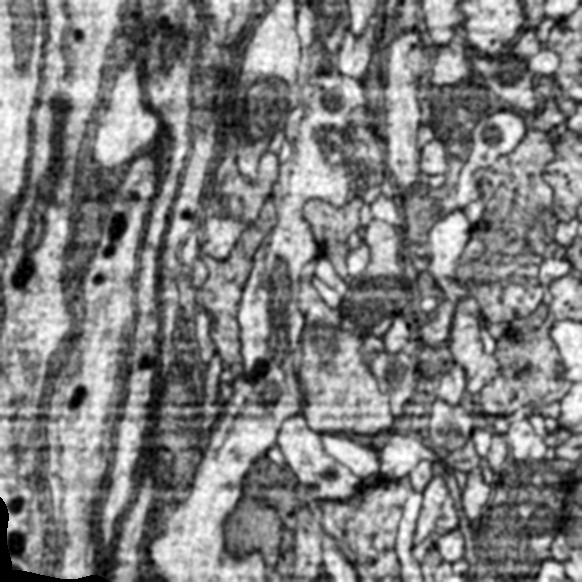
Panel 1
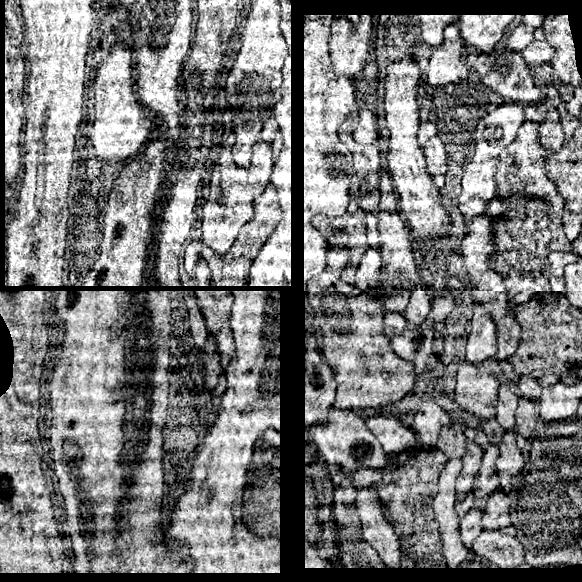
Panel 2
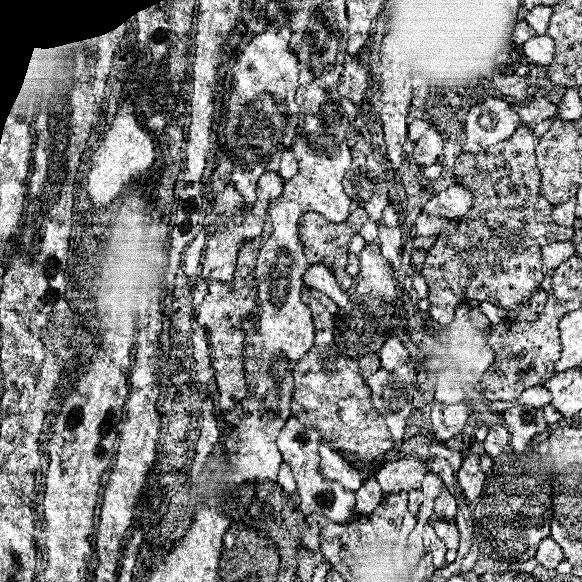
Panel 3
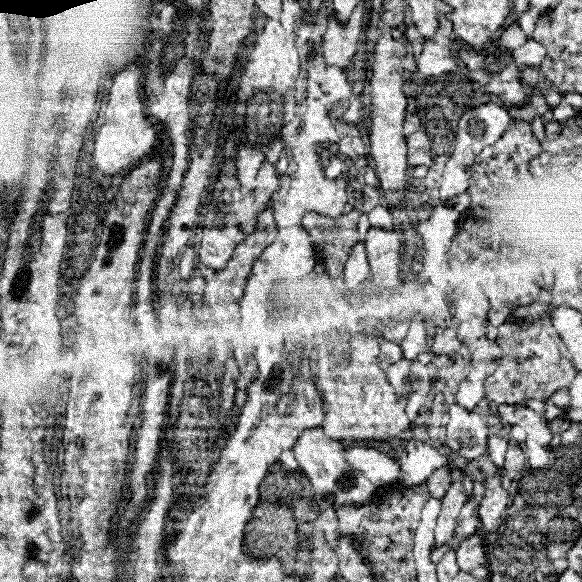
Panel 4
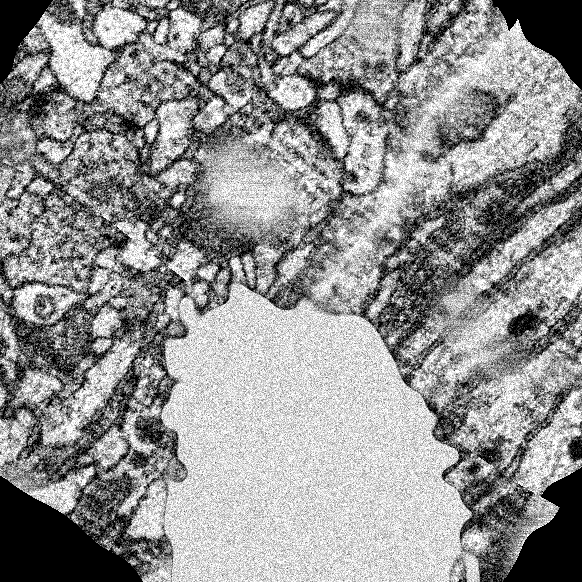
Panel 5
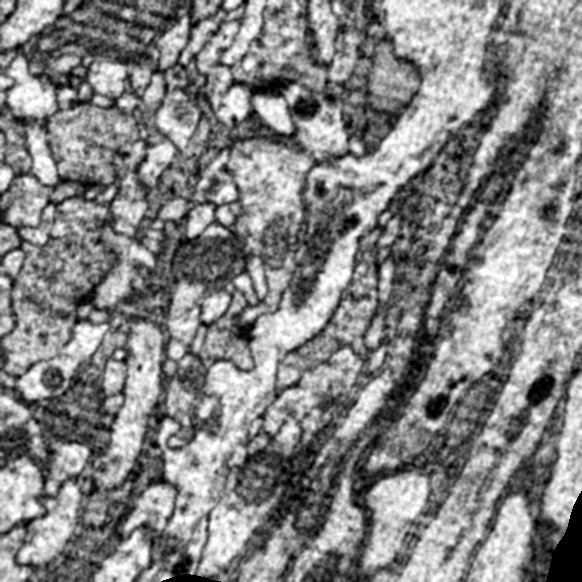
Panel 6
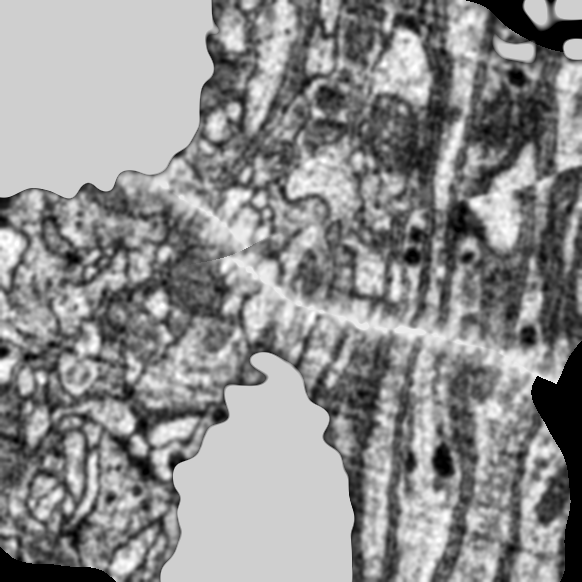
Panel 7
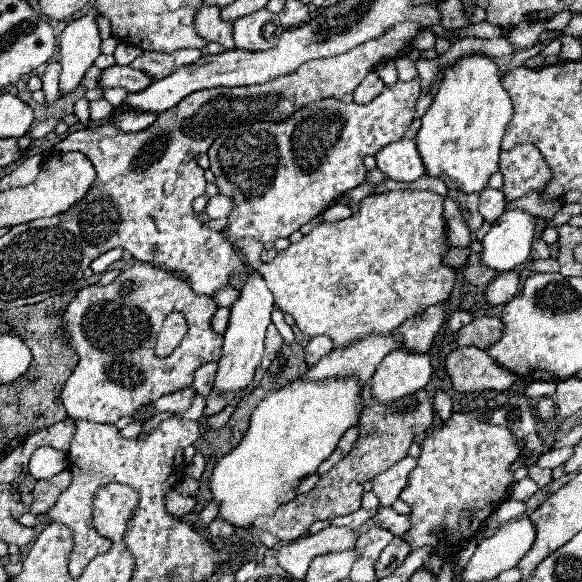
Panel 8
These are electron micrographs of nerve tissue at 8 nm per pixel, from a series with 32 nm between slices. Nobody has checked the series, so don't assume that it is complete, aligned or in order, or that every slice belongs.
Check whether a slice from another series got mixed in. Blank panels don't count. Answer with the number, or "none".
8

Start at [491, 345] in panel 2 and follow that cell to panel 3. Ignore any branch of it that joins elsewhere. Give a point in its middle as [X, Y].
[449, 391]

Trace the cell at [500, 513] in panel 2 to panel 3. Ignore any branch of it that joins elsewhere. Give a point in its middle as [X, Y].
[447, 531]

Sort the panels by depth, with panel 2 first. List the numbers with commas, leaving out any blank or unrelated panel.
2, 6, 4, 1, 5, 7, 3

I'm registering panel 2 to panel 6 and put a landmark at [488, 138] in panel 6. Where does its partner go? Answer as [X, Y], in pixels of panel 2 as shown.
[157, 498]

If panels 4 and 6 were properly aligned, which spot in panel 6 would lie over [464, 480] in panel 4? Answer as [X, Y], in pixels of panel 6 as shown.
[194, 72]

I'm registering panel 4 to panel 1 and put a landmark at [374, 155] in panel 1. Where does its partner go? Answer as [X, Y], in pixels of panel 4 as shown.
[358, 147]

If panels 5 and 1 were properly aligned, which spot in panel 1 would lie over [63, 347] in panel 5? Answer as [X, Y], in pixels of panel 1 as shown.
[451, 114]

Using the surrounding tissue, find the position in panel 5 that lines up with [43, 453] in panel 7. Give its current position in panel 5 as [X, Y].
[281, 11]

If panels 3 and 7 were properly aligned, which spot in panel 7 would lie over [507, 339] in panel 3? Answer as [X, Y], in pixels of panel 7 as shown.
[68, 276]

